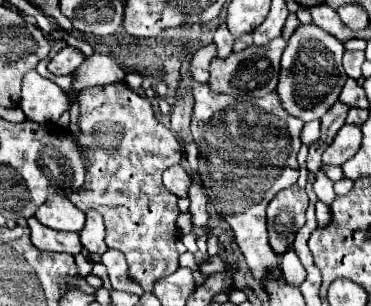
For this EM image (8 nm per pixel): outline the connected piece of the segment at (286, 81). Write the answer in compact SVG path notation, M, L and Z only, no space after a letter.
M302 24L292 34L282 54L280 80L276 86L280 104L288 114L300 118L302 122L320 120L326 114L326 110L338 100L340 90L348 78L342 68L342 52L344 52L342 42L314 24L308 26Z

